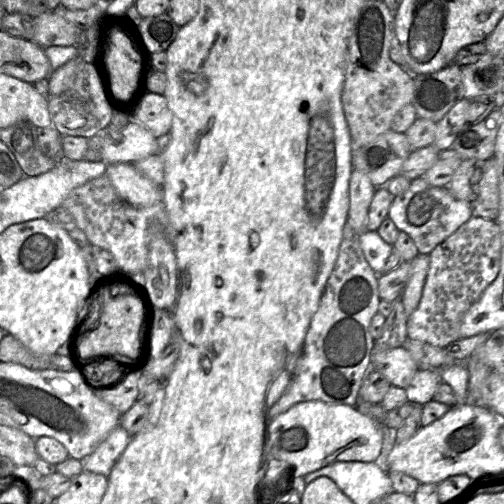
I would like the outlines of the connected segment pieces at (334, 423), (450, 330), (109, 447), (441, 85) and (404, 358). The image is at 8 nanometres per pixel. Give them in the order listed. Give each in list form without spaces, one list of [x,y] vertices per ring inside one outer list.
[[[305,401],[269,420],[267,453],[286,463],[293,476],[304,477],[338,461],[381,461],[383,437],[384,427],[355,406]]]
[[[472,216],[430,253],[429,269],[417,308],[407,319],[407,338],[445,348],[461,338],[460,328],[467,310],[495,280],[501,266],[503,236],[496,221]]]
[[[121,426],[115,427],[93,453],[81,460],[84,470],[107,477],[131,438]]]
[[[451,63],[434,73],[414,76],[413,106],[417,118],[437,123],[463,99],[461,69]]]
[[[400,346],[385,353],[376,353],[374,366],[370,370],[380,372],[392,386],[405,389],[419,367],[408,350]]]

